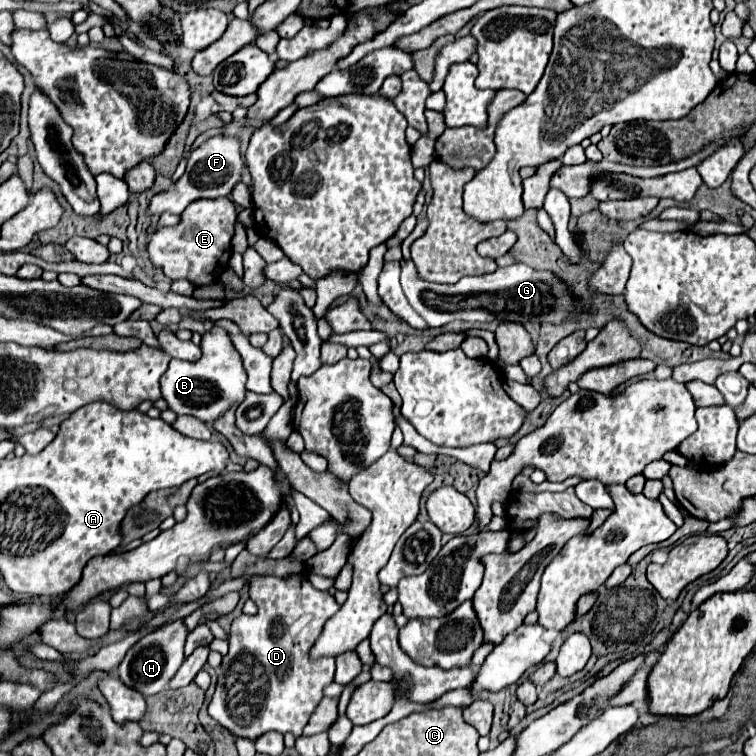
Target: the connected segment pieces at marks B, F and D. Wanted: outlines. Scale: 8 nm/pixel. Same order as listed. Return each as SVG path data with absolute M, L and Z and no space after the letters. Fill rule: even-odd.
M214 326L208 334L202 338L202 358L198 362L186 362L186 360L170 360L168 370L164 372L160 380L162 398L168 402L168 410L174 414L188 414L196 416L202 422L210 424L214 422L224 410L228 410L232 404L244 400L244 368L240 362L240 356L236 354L236 348L232 346L228 334Z
M218 134L218 136L208 138L206 142L202 142L198 148L194 148L190 152L186 172L182 174L182 178L176 184L172 184L172 190L162 192L156 198L152 198L150 214L164 214L164 212L182 214L182 210L188 204L192 204L194 200L228 196L232 192L232 188L240 182L240 178L244 174L244 166L246 166L246 160L240 152L240 138L238 136Z
M304 574L286 578L254 576L250 598L256 602L258 614L242 614L232 622L230 652L223 657L208 714L238 738L256 740L272 730L290 732L298 738L322 700L324 686L334 680L334 658L310 660L310 648L318 640L324 622L340 606L328 592L312 588Z

